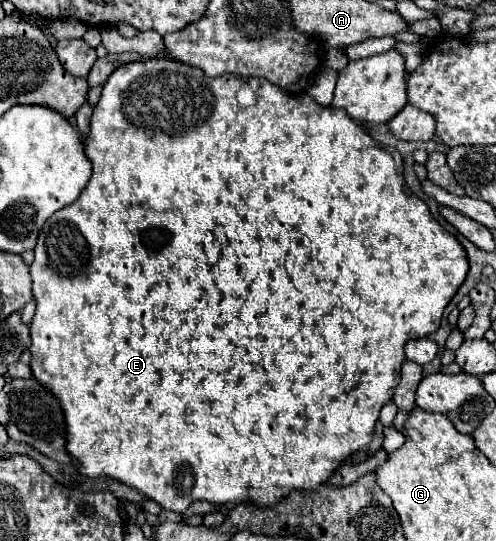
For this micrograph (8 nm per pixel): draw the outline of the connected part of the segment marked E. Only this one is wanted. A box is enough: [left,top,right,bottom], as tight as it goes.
[30,60,468,512]

